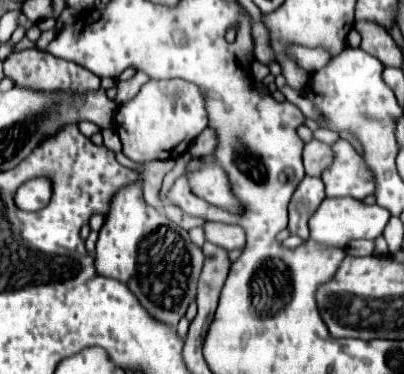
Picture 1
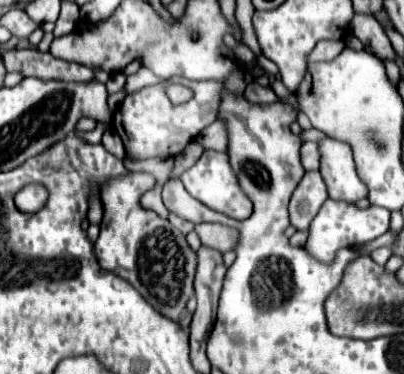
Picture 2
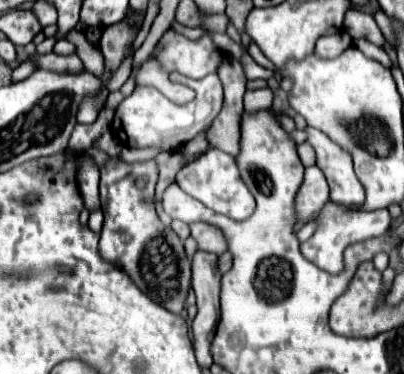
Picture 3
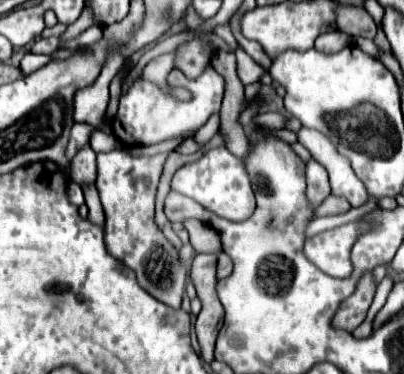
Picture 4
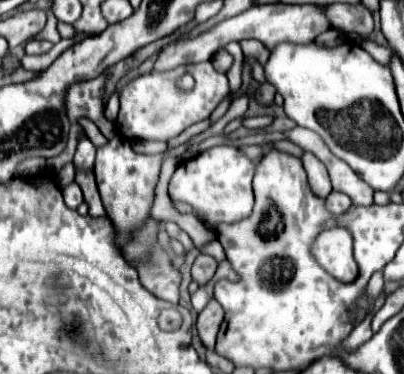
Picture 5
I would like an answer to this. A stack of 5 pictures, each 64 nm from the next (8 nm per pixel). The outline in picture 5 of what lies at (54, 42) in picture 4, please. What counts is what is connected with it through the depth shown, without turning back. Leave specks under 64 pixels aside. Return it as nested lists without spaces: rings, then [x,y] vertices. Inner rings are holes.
[[[32,38],[30,42],[26,42],[26,54],[32,54],[32,56],[46,54],[50,48],[52,48],[52,42],[46,42],[46,40],[36,40],[36,38]]]

